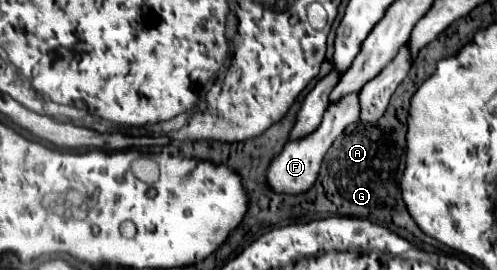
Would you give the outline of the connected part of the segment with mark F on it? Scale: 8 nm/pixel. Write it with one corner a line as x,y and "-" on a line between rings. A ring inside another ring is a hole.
348,95
348,99
342,99
342,103
330,103
330,107
324,113
324,119
320,123
320,127
316,131
312,131
310,135
306,135
304,139
298,141
290,141
284,145
284,149
270,161
268,171
266,171
266,185
270,191
274,193
284,193
284,195
298,195
298,193
306,193
322,167
322,161
328,153
328,149
332,147
332,143
342,135
342,131
350,125
358,121
358,95

